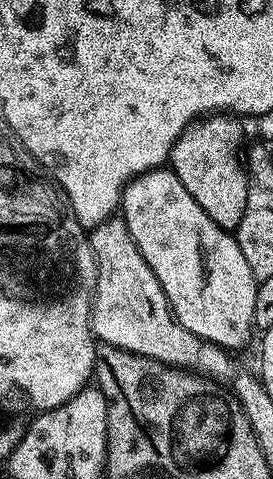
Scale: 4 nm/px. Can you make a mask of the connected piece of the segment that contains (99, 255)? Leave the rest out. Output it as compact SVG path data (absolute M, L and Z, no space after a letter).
M112 215L100 222L90 230L89 238L96 261L94 298L91 302L92 334L102 344L116 345L130 353L227 383L235 373L232 354L212 341L203 341L176 321L157 275L153 275L149 263L145 263L122 216Z

